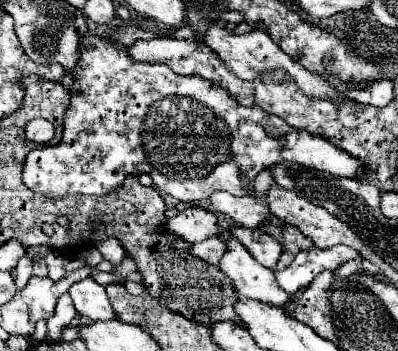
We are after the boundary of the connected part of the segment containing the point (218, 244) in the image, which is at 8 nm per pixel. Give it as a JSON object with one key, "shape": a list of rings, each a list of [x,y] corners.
{"shape":[[[210,237],[210,239],[198,241],[188,249],[190,255],[194,255],[194,257],[198,257],[210,265],[218,265],[224,251],[226,251],[226,247],[224,247],[224,241],[220,237]]]}

